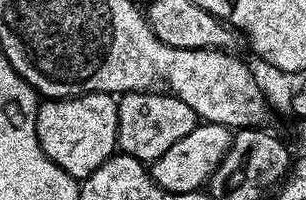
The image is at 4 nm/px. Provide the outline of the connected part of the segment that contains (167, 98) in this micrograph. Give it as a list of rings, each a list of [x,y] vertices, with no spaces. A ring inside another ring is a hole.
[[[126,91],[117,99],[117,145],[124,154],[142,161],[163,157],[175,141],[180,141],[197,127],[199,120],[191,105],[183,105],[168,93]]]

